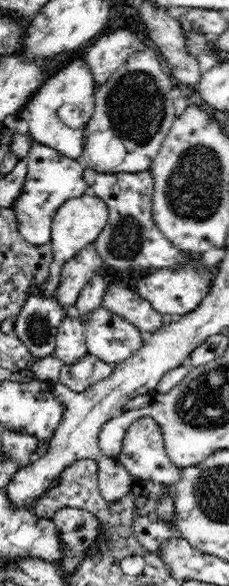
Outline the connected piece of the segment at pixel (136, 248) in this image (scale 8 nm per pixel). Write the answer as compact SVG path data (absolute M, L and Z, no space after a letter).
M90 168L84 169L84 177L89 186L90 193L101 197L109 208L106 226L100 231L97 239L93 242L104 264L119 269L121 272L126 272L126 269L130 269L132 273L135 273L141 268L144 268L144 270L146 268L153 270L158 268L179 268L180 266L177 266L177 264L183 263L186 259L194 259L196 263L198 259L201 261L201 258L199 258L200 254L186 254L186 252L176 248L174 244L165 238L158 225L154 222L151 209L154 194L154 175L150 174L150 170L111 175L110 173L99 173Z

